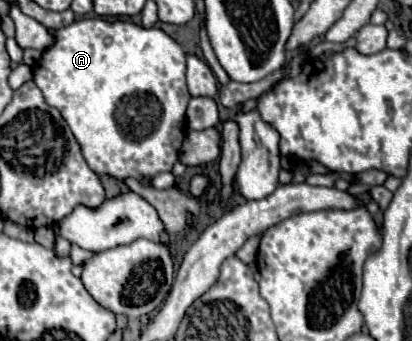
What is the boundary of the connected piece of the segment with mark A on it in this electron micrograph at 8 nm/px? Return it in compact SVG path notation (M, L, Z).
M83 18L77 20L61 30L55 32L55 44L43 52L41 60L37 62L37 66L33 68L33 82L39 86L39 90L43 92L43 98L49 106L57 108L61 112L61 116L67 120L71 132L75 134L75 138L81 144L83 156L87 160L87 164L91 166L91 170L95 170L99 176L101 174L109 174L117 180L125 180L127 176L137 178L143 186L149 186L149 180L159 174L159 172L169 172L173 168L173 164L177 162L177 146L181 146L181 138L185 136L185 108L189 102L189 92L185 86L185 52L183 48L171 38L167 36L161 28L151 26L139 26L127 20L105 20L105 18Z

